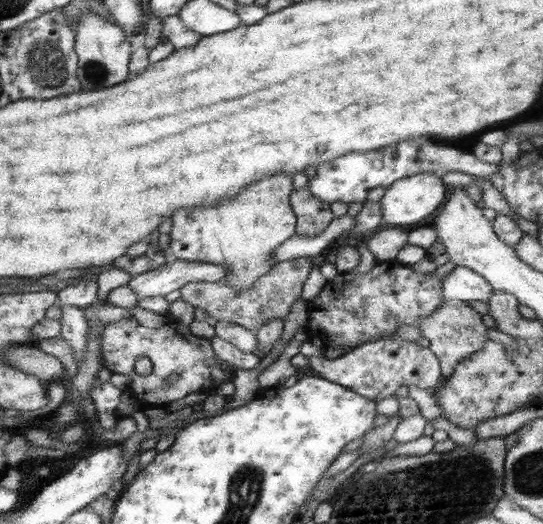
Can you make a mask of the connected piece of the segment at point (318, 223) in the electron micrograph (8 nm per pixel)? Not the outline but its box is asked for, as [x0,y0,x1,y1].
[290,188,333,237]

